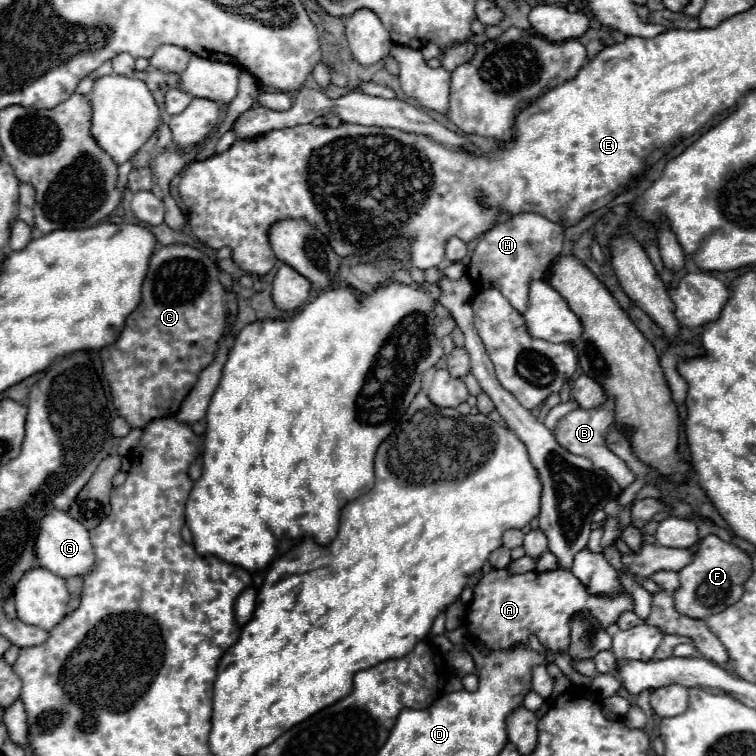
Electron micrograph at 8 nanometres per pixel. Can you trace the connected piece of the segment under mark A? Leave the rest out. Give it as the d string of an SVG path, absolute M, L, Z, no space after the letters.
M504 567L488 571L474 587L474 599L466 611L466 627L470 635L484 643L488 649L504 651L522 647L528 643L530 635L536 635L548 651L566 653L570 647L570 619L576 615L576 611L588 611L594 619L600 621L604 629L608 629L622 613L632 609L634 599L630 591L622 589L622 593L616 597L592 595L568 569L512 575L508 567Z

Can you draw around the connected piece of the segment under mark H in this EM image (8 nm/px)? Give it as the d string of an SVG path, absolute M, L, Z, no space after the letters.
M520 213L508 223L494 225L486 231L472 253L468 265L468 277L478 289L496 287L520 313L526 309L528 283L532 279L544 279L550 263L560 255L564 243L564 227L546 219L540 213Z

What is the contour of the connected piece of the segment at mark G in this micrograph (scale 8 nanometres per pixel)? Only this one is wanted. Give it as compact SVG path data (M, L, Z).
M48 511L48 515L40 519L40 535L36 535L36 563L64 579L86 575L94 567L94 551L86 527L76 523L66 511Z

